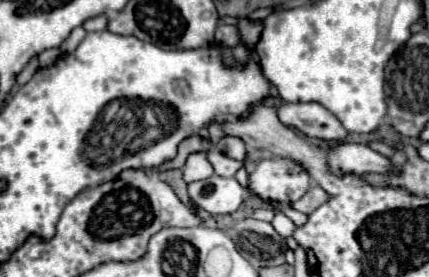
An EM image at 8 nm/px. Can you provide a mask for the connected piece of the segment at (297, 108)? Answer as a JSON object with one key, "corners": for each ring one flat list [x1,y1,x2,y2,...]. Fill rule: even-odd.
{"corners":[[284,102,276,108,276,112,282,124,298,128,310,138,320,138,326,142,342,142,346,138,346,130,344,126,340,126,340,120,316,102,308,102,308,104]]}

